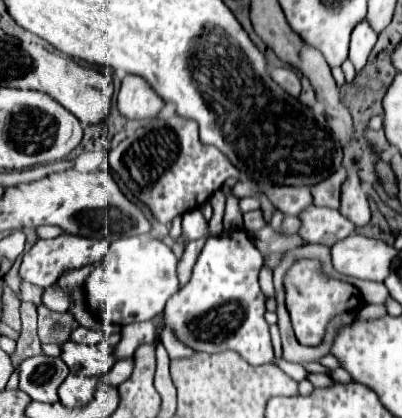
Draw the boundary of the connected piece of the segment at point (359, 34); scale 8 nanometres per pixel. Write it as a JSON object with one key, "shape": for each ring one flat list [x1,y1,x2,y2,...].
{"shape":[[362,19,362,23,358,23,358,27,354,27,352,31,352,41,350,41,350,59,356,67,356,71,360,71,366,65,368,53,376,43,376,33,370,31,370,23,366,23]]}

